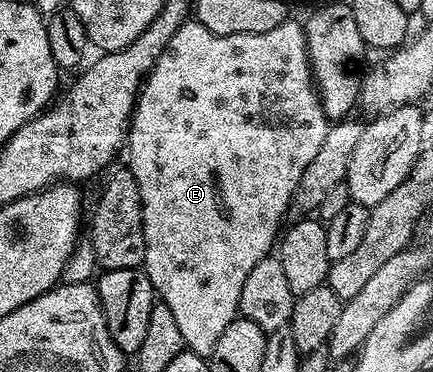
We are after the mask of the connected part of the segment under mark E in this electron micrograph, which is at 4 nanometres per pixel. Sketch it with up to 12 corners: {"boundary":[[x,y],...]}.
{"boundary":[[191,19],[129,126],[145,272],[210,355],[329,118],[294,19]]}

